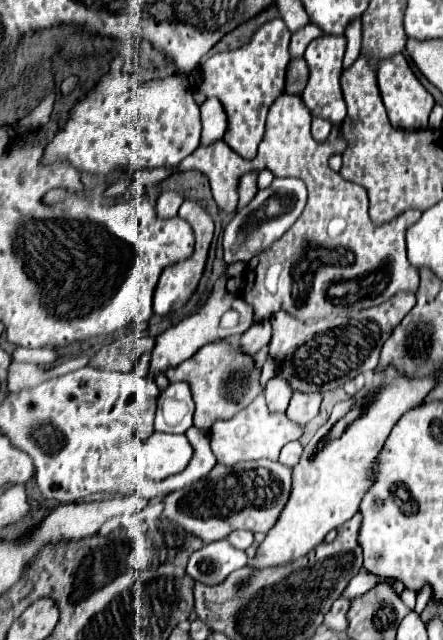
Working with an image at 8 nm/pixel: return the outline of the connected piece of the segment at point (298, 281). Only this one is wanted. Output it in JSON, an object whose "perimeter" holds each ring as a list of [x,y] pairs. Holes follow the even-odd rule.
{"perimeter":[[[283,94],[275,100],[275,104],[271,106],[271,112],[267,116],[266,131],[262,142],[259,145],[259,152],[254,160],[243,160],[239,154],[235,154],[223,140],[221,142],[215,142],[211,146],[199,146],[191,156],[187,156],[179,166],[175,168],[159,168],[159,170],[143,170],[135,176],[141,176],[143,184],[145,186],[155,186],[159,182],[163,182],[165,178],[169,178],[171,174],[175,172],[185,172],[185,170],[199,170],[203,174],[209,176],[209,182],[211,182],[211,190],[213,190],[213,198],[217,202],[217,206],[223,210],[223,202],[229,202],[229,200],[223,200],[223,192],[231,192],[231,204],[237,202],[237,188],[239,188],[239,178],[245,174],[245,172],[260,172],[262,170],[271,170],[275,178],[301,178],[309,190],[309,200],[307,200],[307,206],[303,210],[303,214],[297,218],[297,222],[283,234],[281,240],[275,240],[271,244],[269,250],[261,252],[259,254],[259,264],[255,268],[255,284],[253,284],[253,290],[251,290],[251,296],[247,300],[247,304],[251,304],[255,308],[255,322],[261,322],[261,320],[267,320],[271,318],[275,312],[279,310],[285,310],[285,312],[291,312],[295,318],[299,320],[317,320],[317,318],[327,318],[327,316],[337,316],[339,312],[359,312],[359,310],[365,310],[369,306],[379,306],[383,302],[387,302],[395,292],[401,292],[401,290],[409,290],[409,292],[415,292],[417,286],[419,286],[419,270],[409,262],[407,264],[407,250],[405,250],[405,232],[409,226],[413,226],[419,218],[421,218],[421,212],[419,210],[407,210],[405,214],[393,218],[391,222],[387,224],[373,224],[369,214],[367,214],[367,192],[363,188],[359,188],[357,184],[341,178],[337,172],[333,172],[329,168],[329,158],[333,154],[343,154],[347,148],[347,142],[341,134],[341,126],[333,126],[331,128],[331,134],[325,142],[317,142],[313,136],[311,136],[311,114],[309,114],[309,108],[303,104],[301,96],[289,96],[289,94]],[[333,218],[343,218],[347,222],[345,230],[337,236],[337,242],[335,238],[331,238],[327,234],[327,226]],[[271,266],[281,266],[279,270],[279,280],[277,280],[277,292],[271,294],[265,290],[265,274]],[[335,282],[353,282],[353,296],[343,296],[343,298],[335,298],[335,294],[327,294],[331,284]]]}

